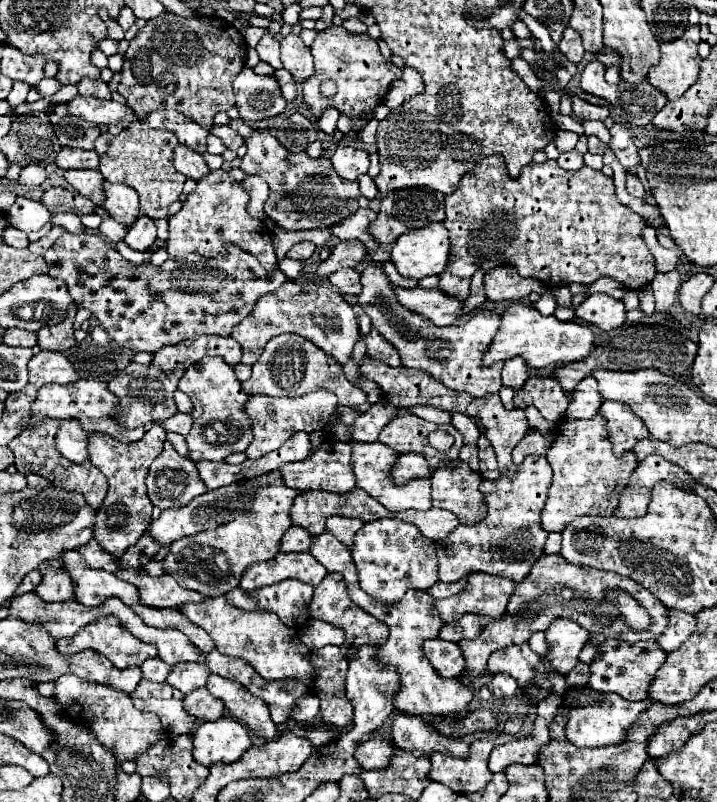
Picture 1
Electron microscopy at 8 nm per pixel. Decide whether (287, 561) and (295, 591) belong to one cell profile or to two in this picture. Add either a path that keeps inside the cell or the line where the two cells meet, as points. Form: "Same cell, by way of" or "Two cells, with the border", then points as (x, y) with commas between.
Two cells, with the border (239, 587), (243, 588), (244, 591), (252, 592), (263, 588), (263, 586), (270, 586), (286, 579), (297, 579), (314, 587)

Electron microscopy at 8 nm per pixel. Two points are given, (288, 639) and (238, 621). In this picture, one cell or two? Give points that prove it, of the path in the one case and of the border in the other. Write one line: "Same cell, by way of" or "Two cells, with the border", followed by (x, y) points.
Same cell, by way of (264, 628)

